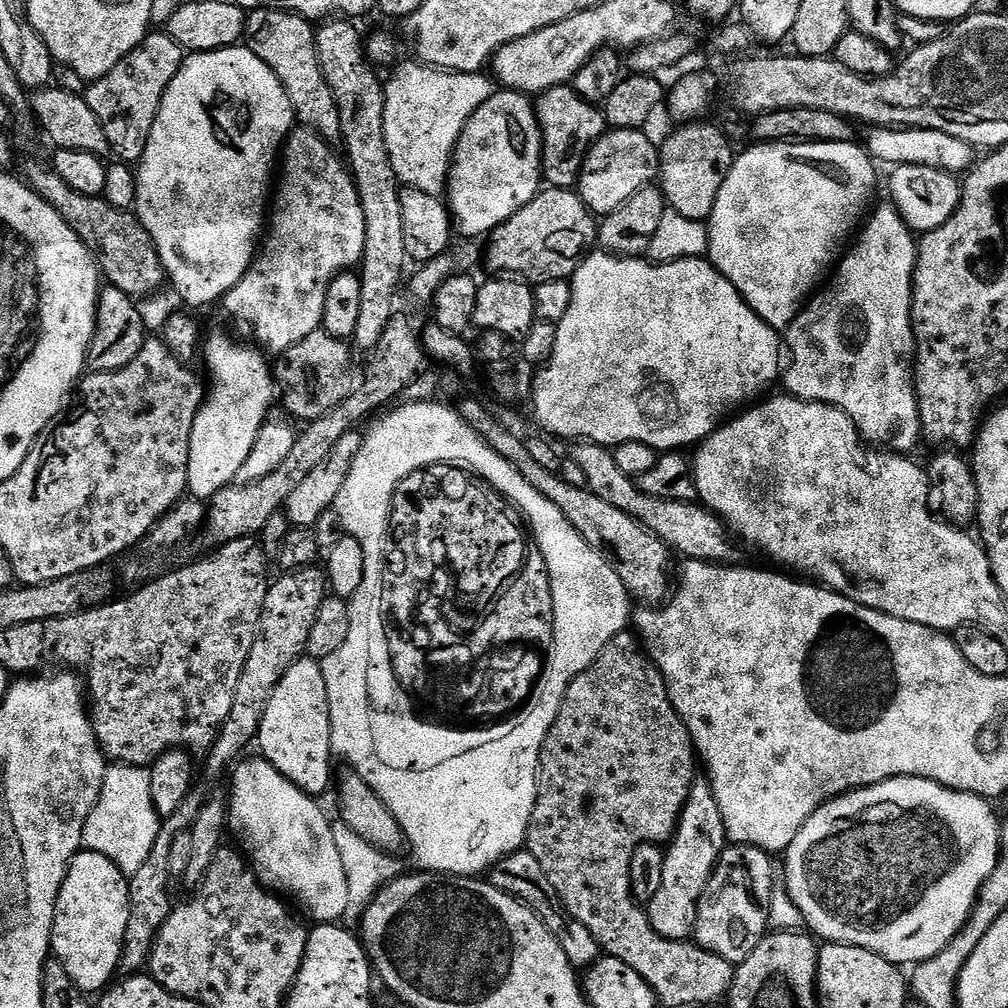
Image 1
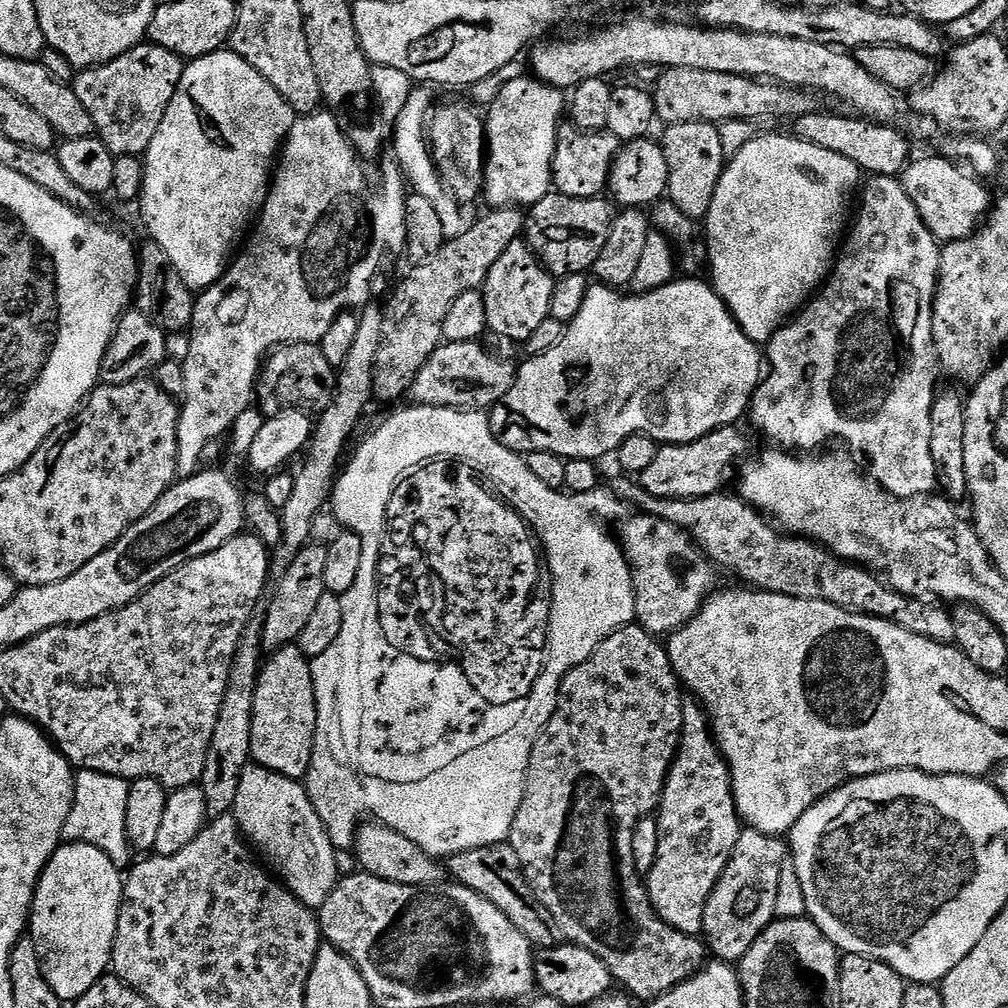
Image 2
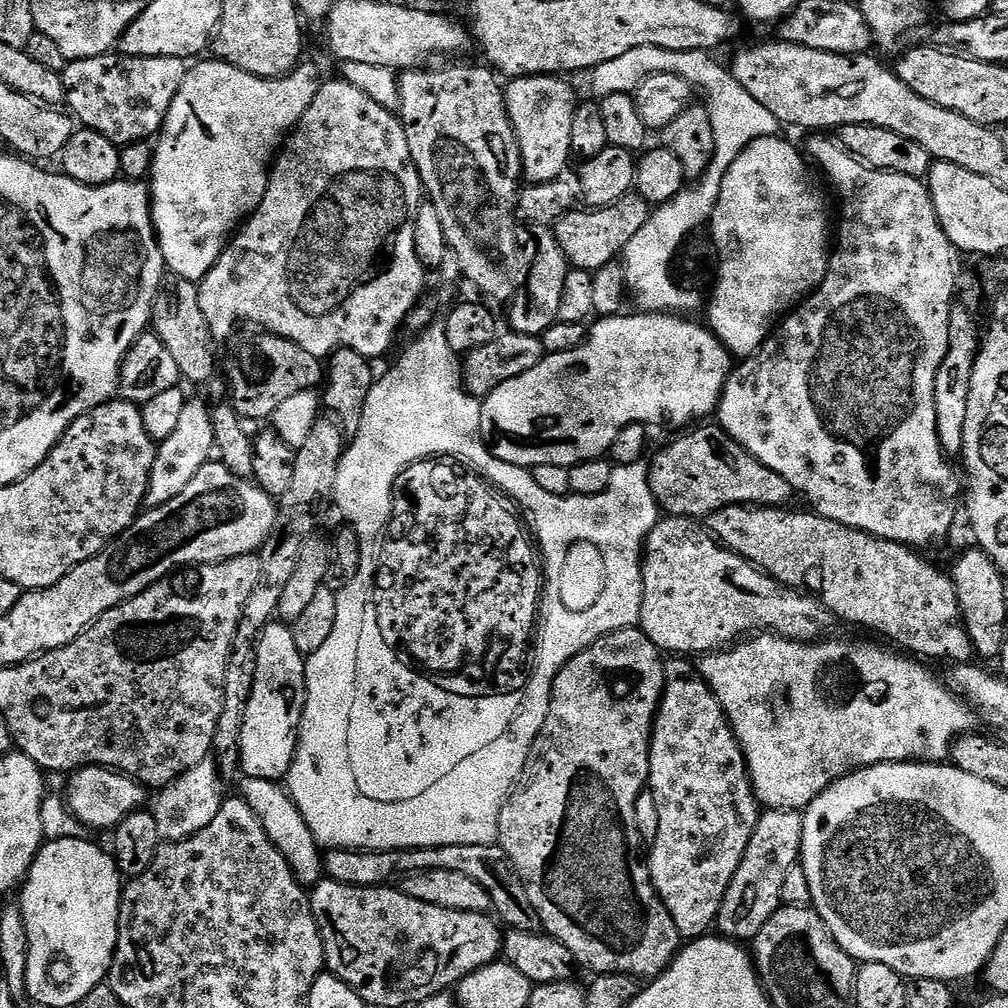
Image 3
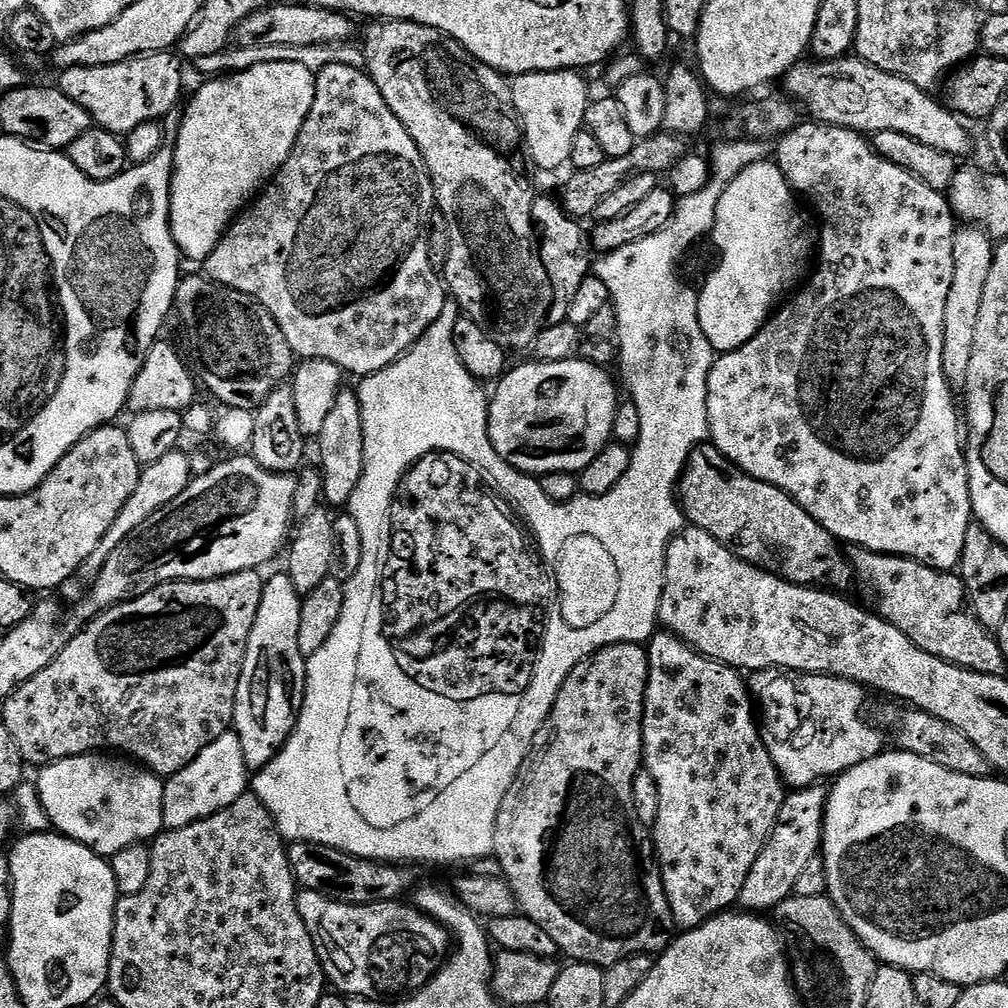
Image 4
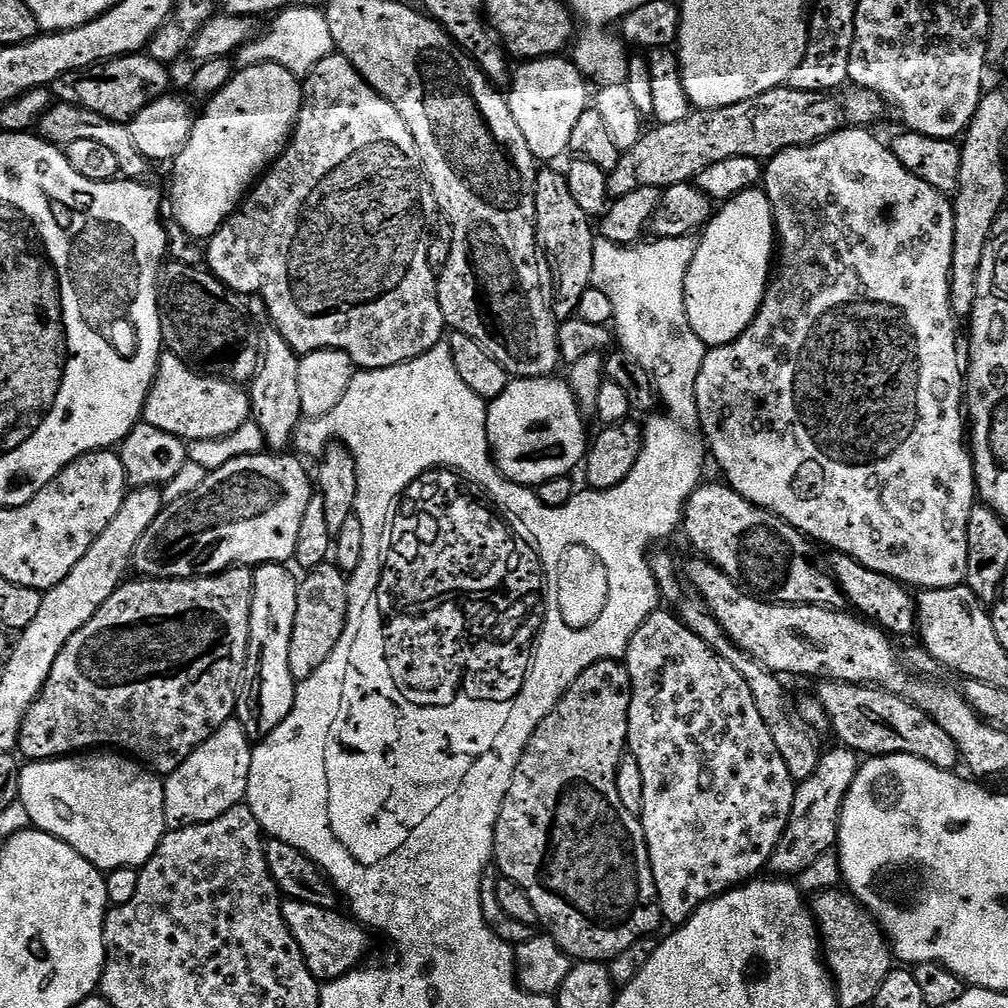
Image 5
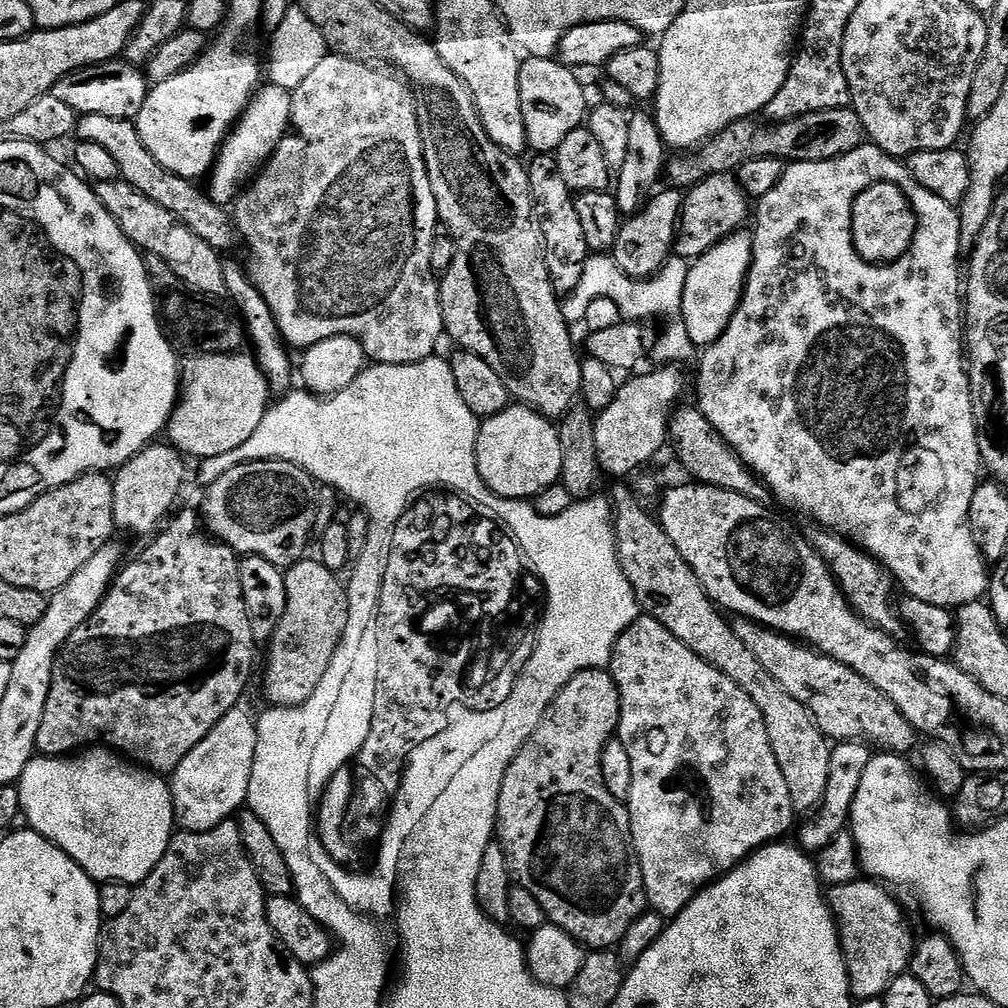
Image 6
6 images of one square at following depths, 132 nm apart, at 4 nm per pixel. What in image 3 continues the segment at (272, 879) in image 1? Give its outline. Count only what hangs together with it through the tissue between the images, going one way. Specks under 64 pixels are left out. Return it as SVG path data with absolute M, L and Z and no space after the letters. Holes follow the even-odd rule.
M245 779L243 783L242 798L262 822L270 842L274 842L276 849L286 858L286 862L301 884L315 885L322 876L322 852L317 845L314 834L310 834L310 826L306 826L302 814L292 801L291 796L279 783L270 780Z

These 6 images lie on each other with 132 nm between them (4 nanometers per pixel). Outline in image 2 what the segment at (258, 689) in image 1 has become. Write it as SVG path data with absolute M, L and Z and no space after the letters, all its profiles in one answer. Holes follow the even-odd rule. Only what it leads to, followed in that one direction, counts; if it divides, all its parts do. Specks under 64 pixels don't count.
M310 542L290 562L290 566L284 572L279 573L276 584L276 593L267 601L268 613L262 616L264 629L260 635L263 647L269 653L274 653L280 648L295 645L296 639L302 634L302 629L306 626L308 619L314 615L314 609L318 607L318 602L325 592L326 586L326 554L328 544L316 544Z

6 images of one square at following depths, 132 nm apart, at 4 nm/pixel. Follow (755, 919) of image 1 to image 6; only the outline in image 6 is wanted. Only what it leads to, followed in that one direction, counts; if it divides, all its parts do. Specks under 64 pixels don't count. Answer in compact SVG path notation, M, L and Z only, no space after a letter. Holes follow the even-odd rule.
M846 740L833 747L830 754L830 782L826 782L826 794L819 808L805 819L809 820L800 828L798 844L805 852L821 853L849 827L854 798L858 794L858 785L862 783L862 774L866 774L866 766L870 766L873 755L873 749L869 745L854 740Z

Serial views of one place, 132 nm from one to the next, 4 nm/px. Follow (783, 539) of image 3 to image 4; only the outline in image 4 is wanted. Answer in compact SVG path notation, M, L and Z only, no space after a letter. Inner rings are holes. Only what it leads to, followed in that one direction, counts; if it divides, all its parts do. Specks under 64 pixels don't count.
M859 546L853 547L851 552L855 579L872 595L875 611L884 620L898 626L914 646L926 650L926 654L934 654L934 658L942 658L971 672L1005 675L1006 657L1000 649L999 639L980 625L968 607L964 584L955 571L939 572L925 564L903 560L901 556L881 556Z

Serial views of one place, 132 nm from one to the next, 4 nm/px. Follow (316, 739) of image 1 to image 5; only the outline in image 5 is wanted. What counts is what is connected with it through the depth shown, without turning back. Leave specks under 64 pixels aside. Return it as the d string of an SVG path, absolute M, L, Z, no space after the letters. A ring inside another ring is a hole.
M262 564L253 571L254 590L252 591L252 609L250 610L250 642L248 643L248 661L244 667L244 678L242 681L242 695L236 702L235 719L239 720L241 726L246 730L248 739L253 742L259 742L264 737L269 736L276 727L290 714L290 710L294 706L294 698L296 697L296 685L298 681L292 677L290 670L290 638L294 634L294 614L298 614L298 590L300 585L297 577L292 577L293 569L282 564Z

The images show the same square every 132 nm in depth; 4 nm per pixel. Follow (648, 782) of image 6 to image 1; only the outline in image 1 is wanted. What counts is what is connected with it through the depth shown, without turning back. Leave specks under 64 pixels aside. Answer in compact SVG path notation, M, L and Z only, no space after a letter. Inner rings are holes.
M697 779L688 792L686 804L680 811L680 821L676 823L676 832L664 853L662 886L658 886L658 894L654 894L654 898L646 905L650 926L654 926L654 930L658 930L662 938L687 941L693 939L698 902L710 882L712 871L720 861L727 840L722 810L718 810L712 785L707 779Z

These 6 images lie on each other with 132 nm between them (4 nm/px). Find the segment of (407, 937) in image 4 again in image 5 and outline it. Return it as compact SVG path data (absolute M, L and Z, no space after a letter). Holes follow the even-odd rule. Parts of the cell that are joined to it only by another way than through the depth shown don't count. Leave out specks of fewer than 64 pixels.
M285 899L280 909L284 915L284 924L290 930L290 934L294 934L304 960L317 980L337 980L338 977L361 967L363 960L360 959L368 952L369 933L365 925L347 915L344 917L340 910L314 906L310 902Z

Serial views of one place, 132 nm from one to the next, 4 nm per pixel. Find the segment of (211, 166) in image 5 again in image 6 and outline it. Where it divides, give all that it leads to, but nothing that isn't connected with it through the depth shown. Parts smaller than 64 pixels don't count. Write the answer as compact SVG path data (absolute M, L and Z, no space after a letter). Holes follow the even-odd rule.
M268 82L256 89L236 127L229 132L206 180L206 191L214 202L231 205L242 189L276 153L292 122L292 94L287 88Z

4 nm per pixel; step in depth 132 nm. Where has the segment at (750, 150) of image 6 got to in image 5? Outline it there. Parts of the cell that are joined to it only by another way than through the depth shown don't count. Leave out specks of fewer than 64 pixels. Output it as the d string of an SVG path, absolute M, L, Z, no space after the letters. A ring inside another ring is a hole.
M775 88L753 100L725 108L693 111L682 122L649 127L634 147L621 155L618 166L608 173L608 195L625 196L639 188L661 190L690 184L698 174L726 158L754 158L767 162L787 148L805 148L842 128L842 108L823 92Z

